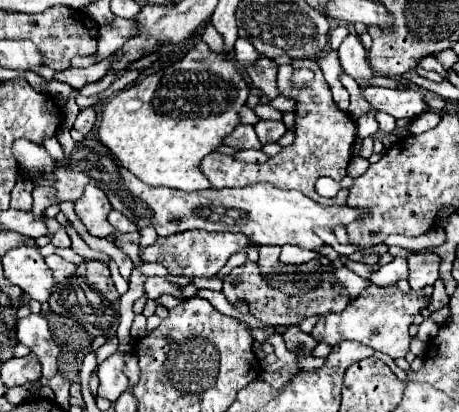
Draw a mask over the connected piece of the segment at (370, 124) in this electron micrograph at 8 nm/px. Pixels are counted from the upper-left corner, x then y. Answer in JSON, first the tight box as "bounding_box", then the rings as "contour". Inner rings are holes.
{"bounding_box":[356,110,378,138],"contour":[[[372,110],[368,114],[362,114],[356,124],[358,124],[358,138],[374,136],[376,130],[378,130],[378,122],[376,122],[376,116],[374,116]]]}

